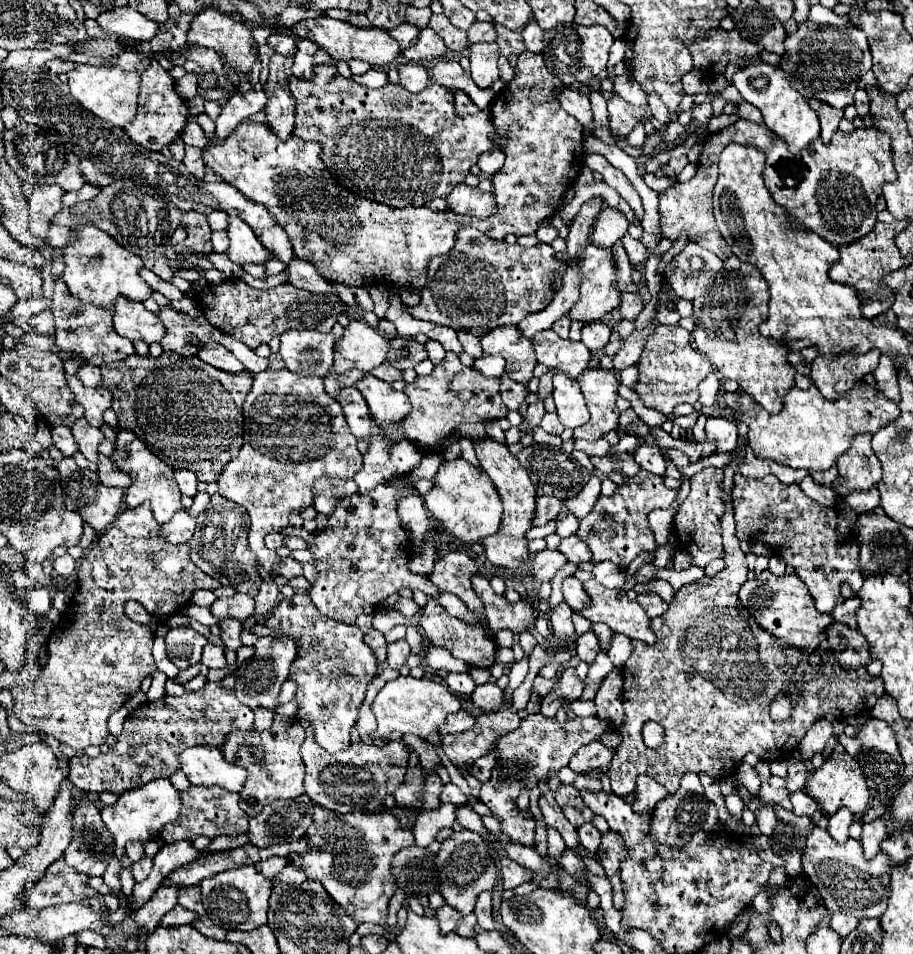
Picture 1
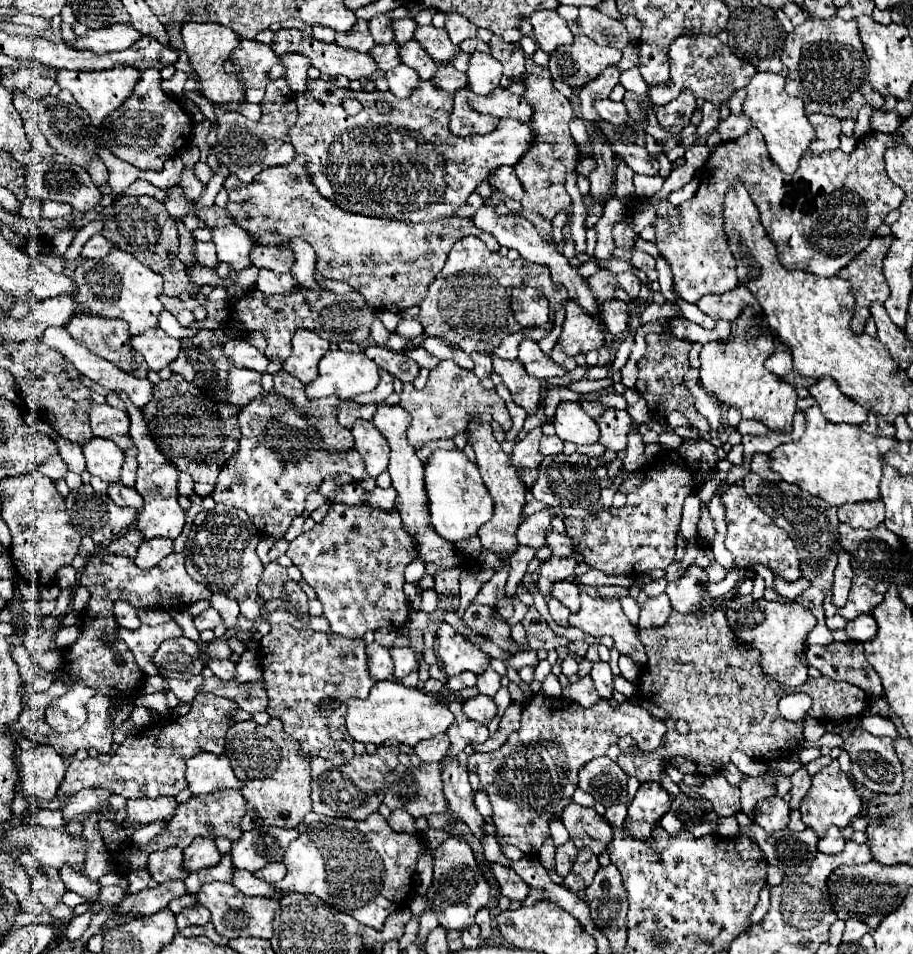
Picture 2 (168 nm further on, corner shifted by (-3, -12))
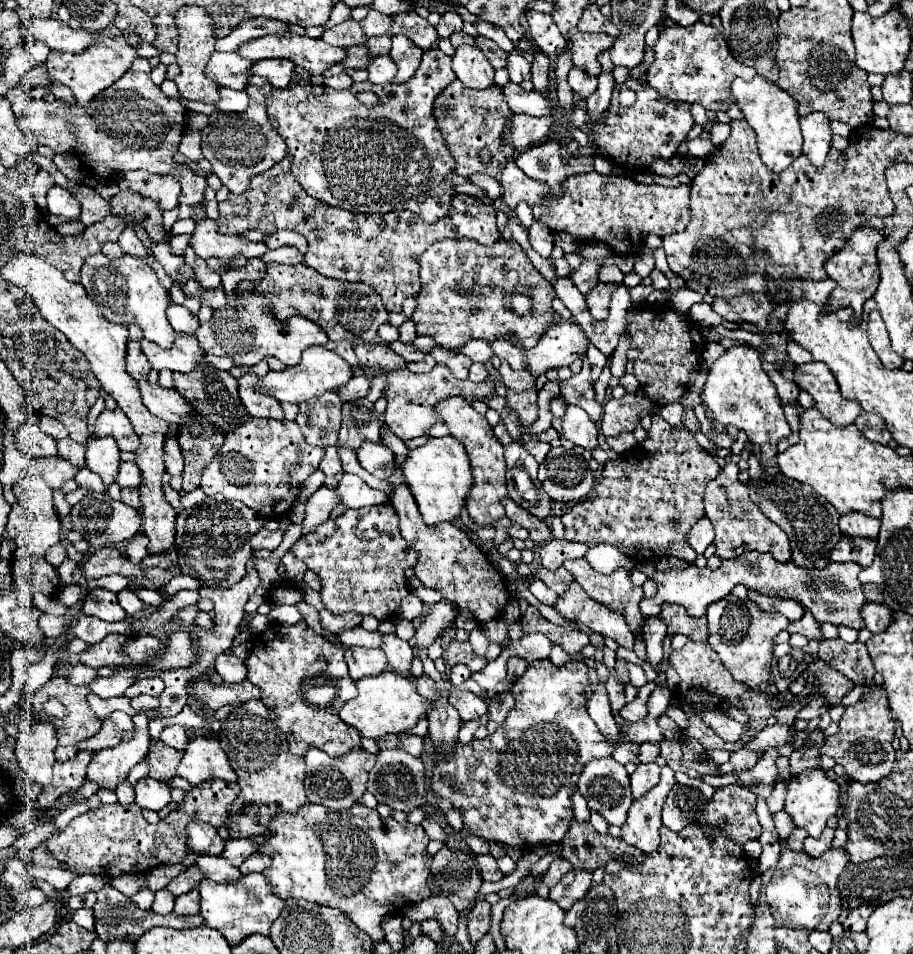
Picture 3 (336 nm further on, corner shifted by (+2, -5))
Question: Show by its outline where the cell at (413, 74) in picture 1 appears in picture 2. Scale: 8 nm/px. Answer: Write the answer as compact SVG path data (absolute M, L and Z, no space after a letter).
M403 64L395 66L393 70L387 70L385 80L389 84L389 92L393 92L397 98L409 96L413 86L419 84L419 78L417 78L415 70L409 68L409 66L403 66Z

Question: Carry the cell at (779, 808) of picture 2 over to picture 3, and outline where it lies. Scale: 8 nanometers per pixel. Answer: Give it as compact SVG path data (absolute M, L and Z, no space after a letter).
M740 785L718 787L714 799L696 821L720 827L726 837L736 843L758 839L762 833L762 825L756 817L756 793Z

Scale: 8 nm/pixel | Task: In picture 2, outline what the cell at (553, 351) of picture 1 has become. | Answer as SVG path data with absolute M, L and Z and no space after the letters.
M523 338L519 342L519 356L517 360L523 364L525 372L533 378L553 378L553 376L565 376L569 374L565 368L557 366L549 356L545 356L539 348L537 342L529 340L529 338Z

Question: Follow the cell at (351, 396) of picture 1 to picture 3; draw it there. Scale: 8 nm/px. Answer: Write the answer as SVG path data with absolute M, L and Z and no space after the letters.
M368 441L368 443L362 443L362 447L356 451L356 455L358 455L360 465L368 473L372 473L374 477L378 477L382 481L388 481L388 477L394 471L394 455L388 447Z

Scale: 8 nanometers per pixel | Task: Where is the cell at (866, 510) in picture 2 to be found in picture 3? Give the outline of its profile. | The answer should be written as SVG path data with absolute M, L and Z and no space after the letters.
M852 511L840 517L840 529L844 535L860 535L860 537L878 537L880 519L872 519L868 515L860 515L860 511Z

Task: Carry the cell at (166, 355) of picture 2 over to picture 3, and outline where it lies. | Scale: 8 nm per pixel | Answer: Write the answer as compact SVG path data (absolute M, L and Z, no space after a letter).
M174 335L174 345L170 349L162 349L160 345L142 339L140 347L146 355L146 359L150 361L152 369L162 371L162 369L170 369L170 371L192 371L196 367L196 363L202 357L198 339L194 335Z

